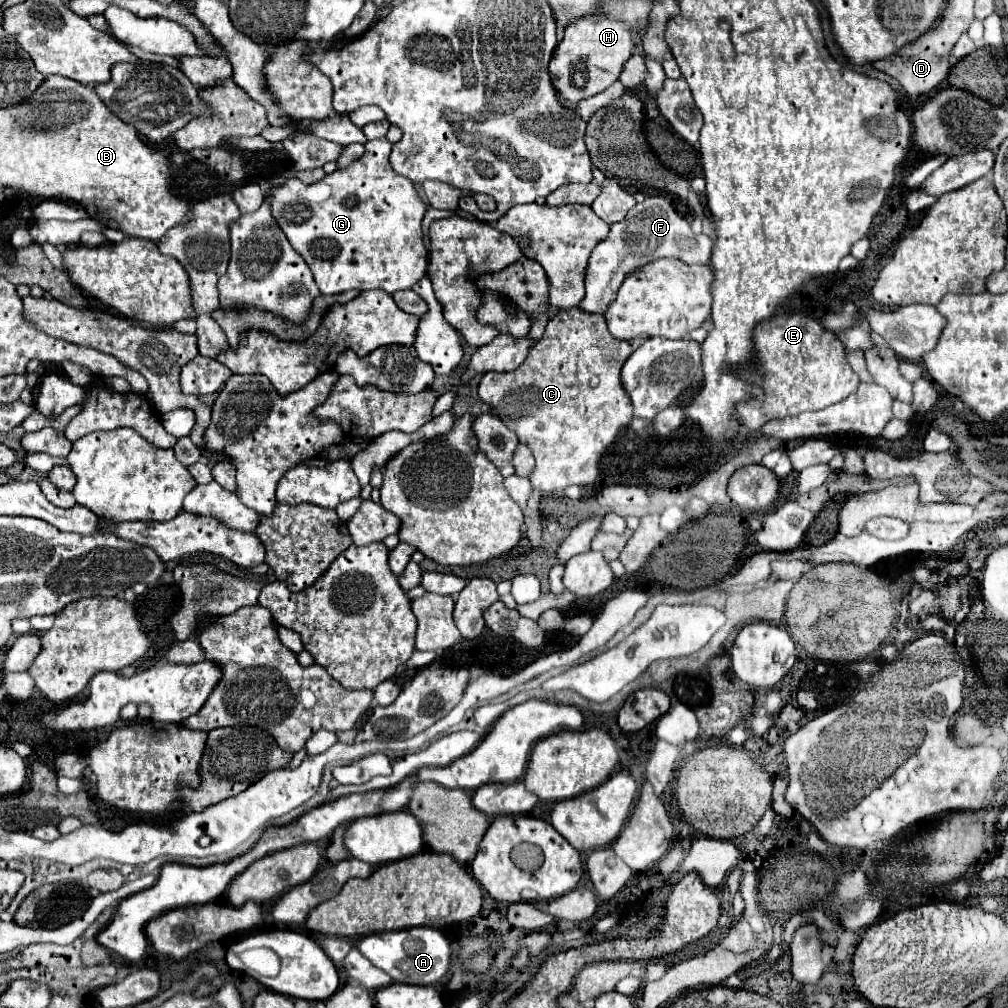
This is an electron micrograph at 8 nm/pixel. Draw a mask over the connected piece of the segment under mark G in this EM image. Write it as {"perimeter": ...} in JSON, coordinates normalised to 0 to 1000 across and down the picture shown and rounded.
{"perimeter":[[[385,138],[365,140],[361,154],[353,162],[323,174],[321,182],[329,188],[323,199],[308,201],[302,191],[304,184],[294,176],[286,176],[266,191],[270,215],[288,243],[302,255],[321,293],[345,287],[381,287],[391,291],[407,287],[423,273],[425,249],[419,231],[423,203],[409,180],[387,166],[387,146]]]}

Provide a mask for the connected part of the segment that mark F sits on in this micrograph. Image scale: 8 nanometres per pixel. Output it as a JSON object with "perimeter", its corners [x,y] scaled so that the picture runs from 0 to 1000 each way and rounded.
{"perimeter":[[[643,195],[639,201],[631,201],[619,219],[609,221],[599,239],[595,239],[583,259],[581,269],[581,295],[573,305],[581,311],[599,311],[611,297],[617,279],[637,267],[649,257],[675,257],[679,261],[704,263],[706,237],[698,231],[688,231],[685,221],[669,209],[667,201],[659,195]]]}

